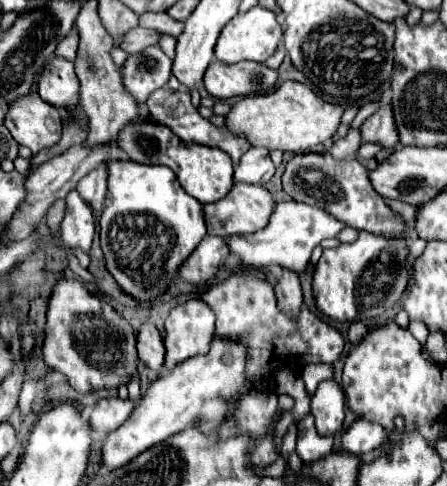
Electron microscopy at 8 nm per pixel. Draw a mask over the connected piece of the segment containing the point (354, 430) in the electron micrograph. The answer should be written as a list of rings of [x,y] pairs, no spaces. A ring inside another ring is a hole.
[[[355,420],[341,436],[343,450],[351,454],[367,454],[383,444],[385,432],[379,424],[373,424],[369,420]]]

